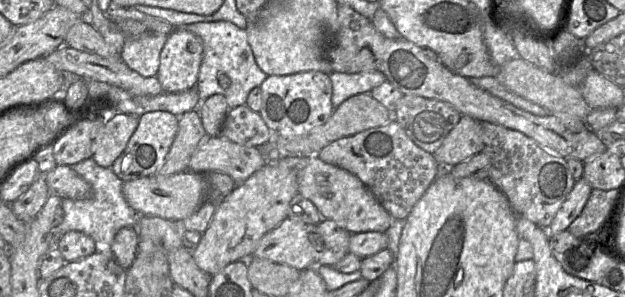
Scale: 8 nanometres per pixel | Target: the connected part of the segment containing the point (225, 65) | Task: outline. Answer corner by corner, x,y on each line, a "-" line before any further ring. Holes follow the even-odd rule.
228,21
202,22
177,26
175,29
186,30
199,36
203,43
203,58
196,84
200,103
213,95
225,96
229,110
237,106
246,105
248,95
252,89
261,86
268,77
256,63
252,49
248,43
246,30
-
226,75
231,80
229,88
224,89
219,84
219,77

